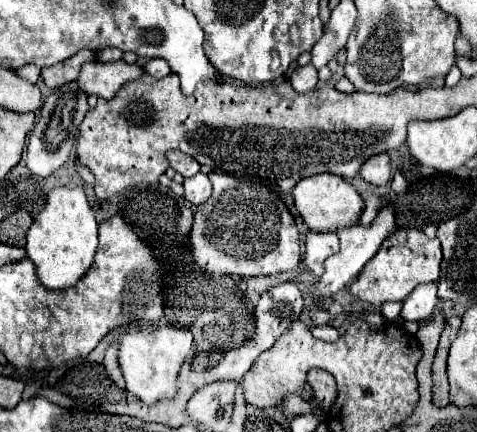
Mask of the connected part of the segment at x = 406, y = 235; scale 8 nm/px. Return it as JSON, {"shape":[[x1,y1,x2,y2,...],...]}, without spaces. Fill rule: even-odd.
{"shape":[[399,228,379,248,379,252,365,264,359,278,351,284,351,292,379,310,385,302,403,302,415,286,423,282,437,282,441,272,441,244,437,238,427,238,421,230]]}

